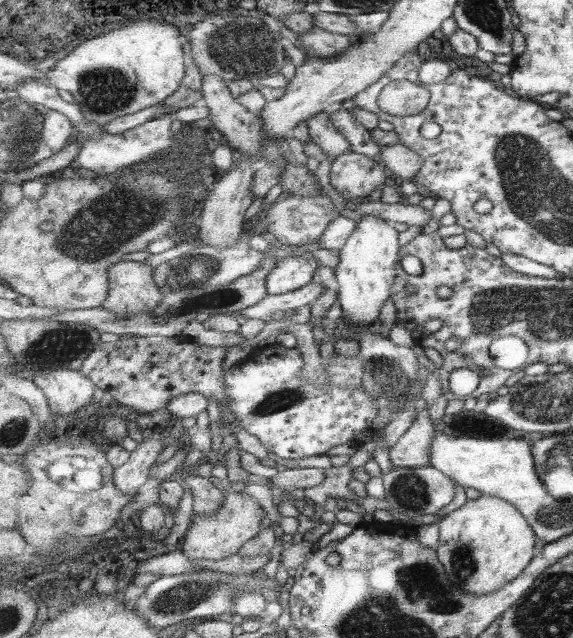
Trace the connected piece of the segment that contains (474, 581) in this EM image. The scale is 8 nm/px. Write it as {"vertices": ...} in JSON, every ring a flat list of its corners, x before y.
{"vertices":[[480,494,478,499,466,501,458,510,438,520,438,525,440,533,436,552,444,563,448,578,453,585,463,587,468,594,476,596,498,592,509,582,520,577,536,556,535,546,540,541,531,523,516,509,516,506,492,495]]}

